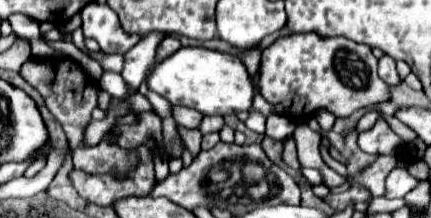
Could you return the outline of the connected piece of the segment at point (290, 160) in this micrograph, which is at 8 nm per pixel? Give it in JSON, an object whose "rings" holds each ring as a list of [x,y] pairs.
{"rings":[[[286,140],[284,142],[284,162],[290,168],[300,170],[300,162],[298,162],[298,156],[296,156],[296,142],[294,140]]]}

